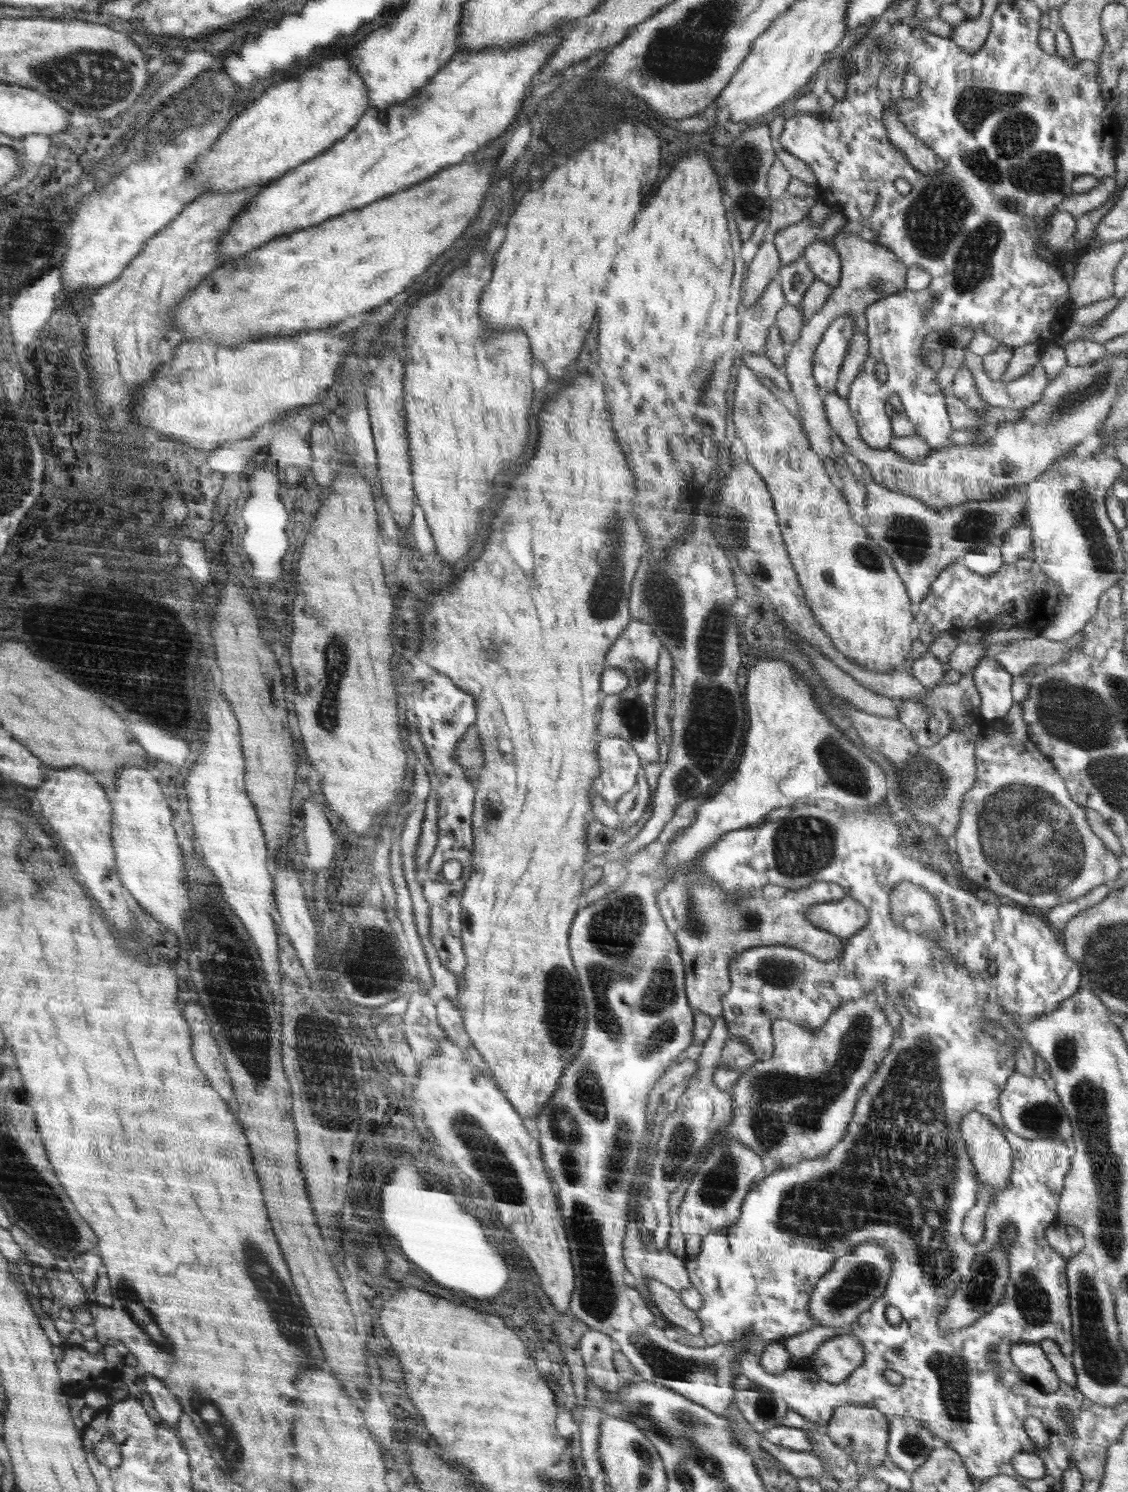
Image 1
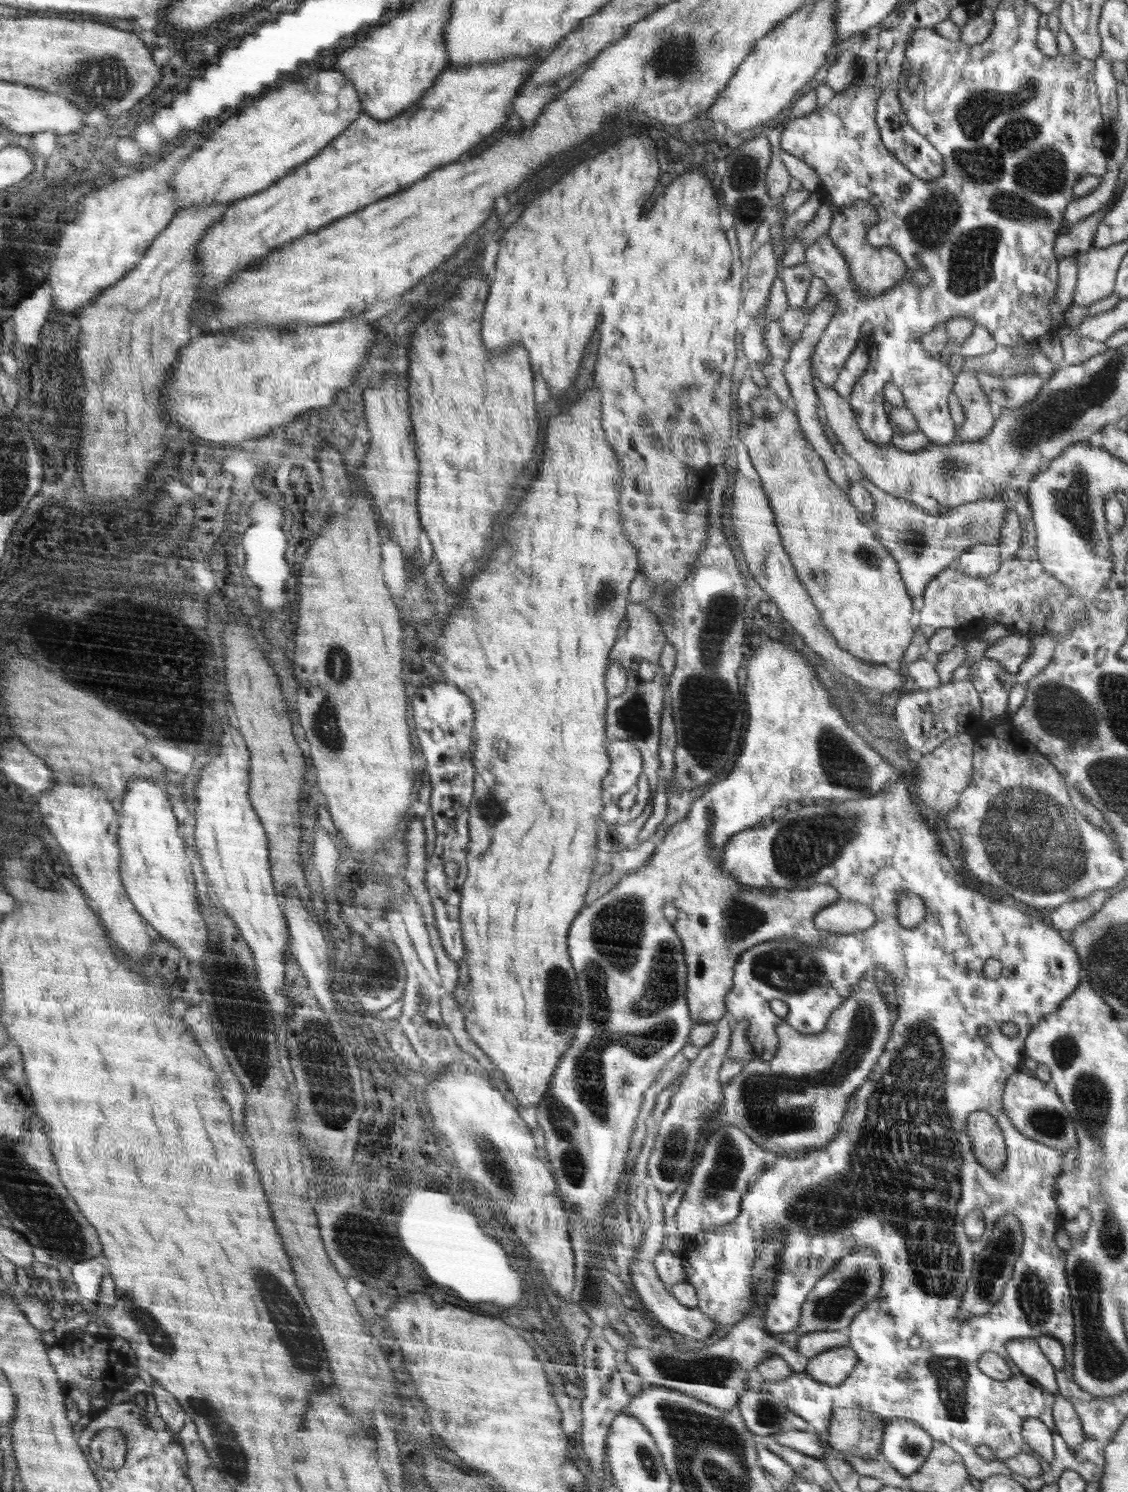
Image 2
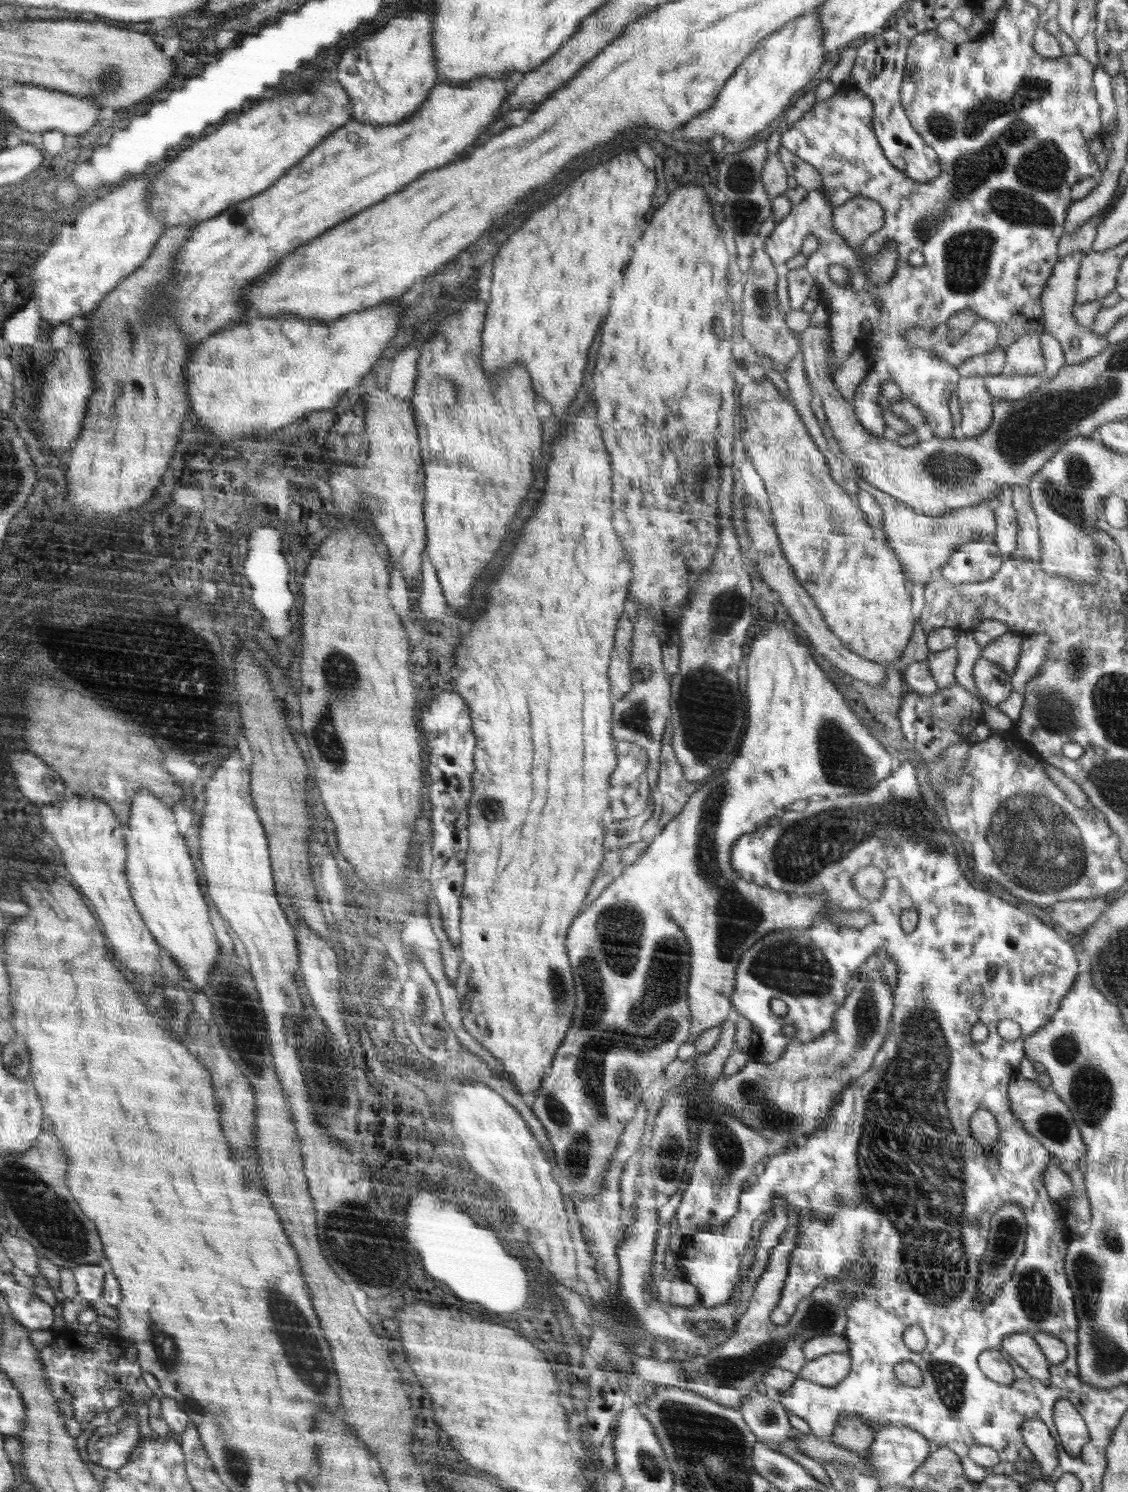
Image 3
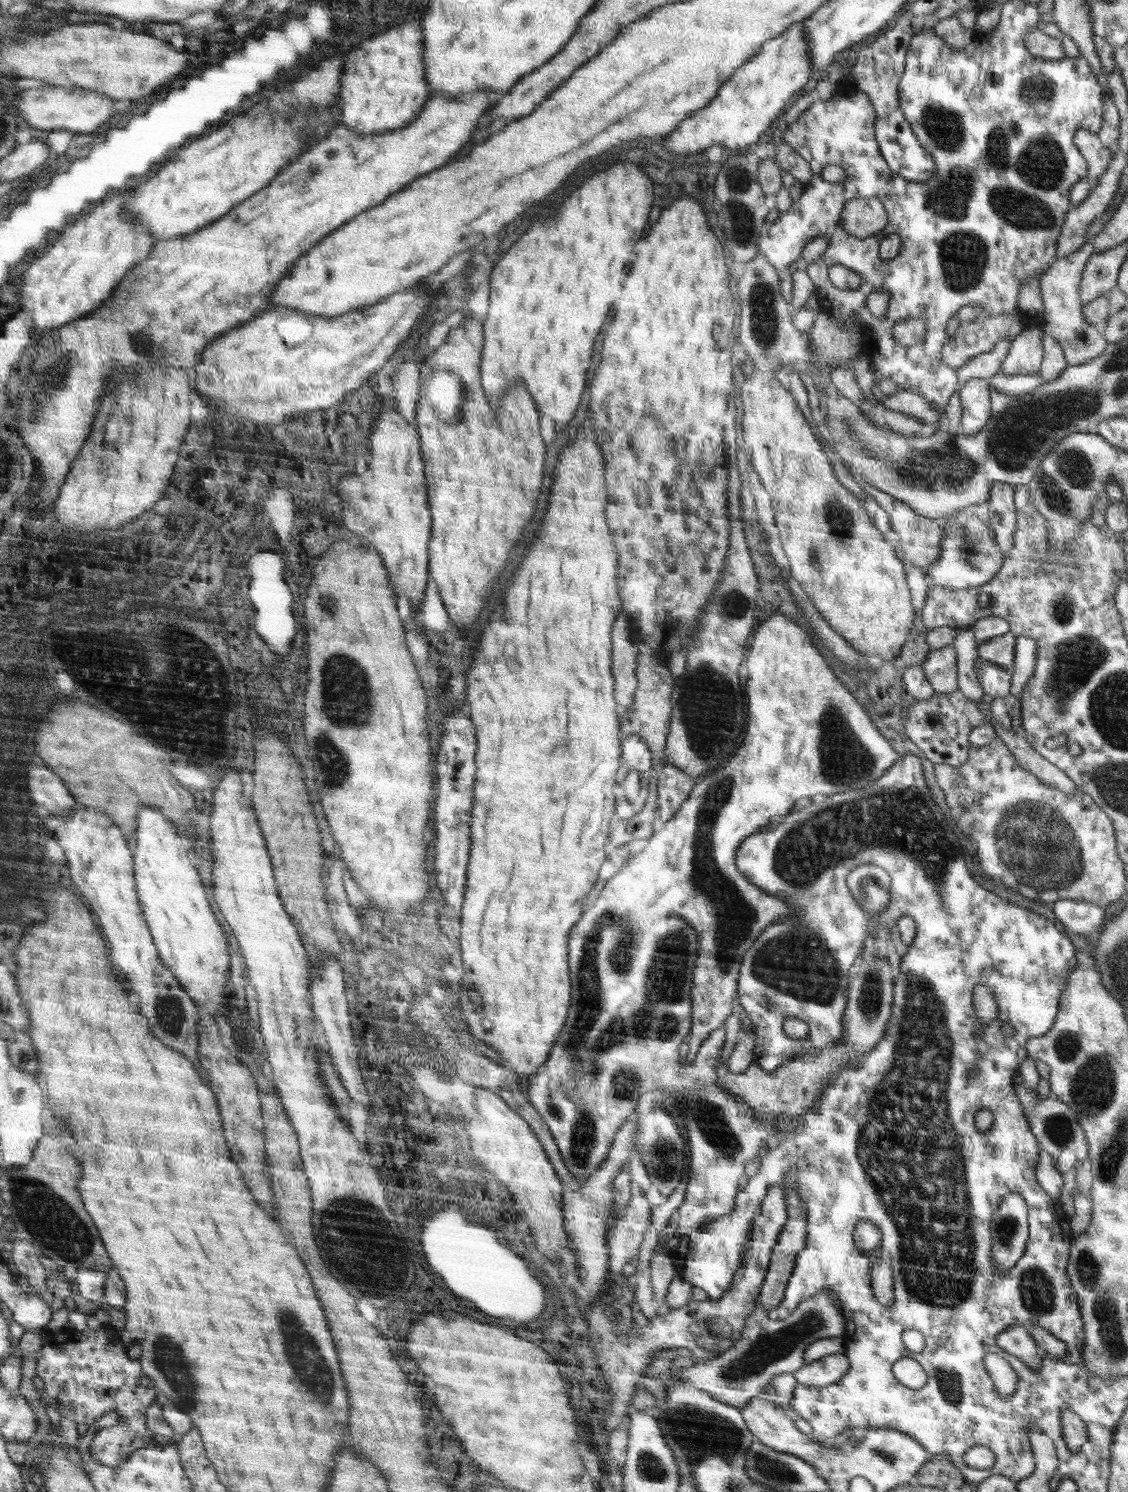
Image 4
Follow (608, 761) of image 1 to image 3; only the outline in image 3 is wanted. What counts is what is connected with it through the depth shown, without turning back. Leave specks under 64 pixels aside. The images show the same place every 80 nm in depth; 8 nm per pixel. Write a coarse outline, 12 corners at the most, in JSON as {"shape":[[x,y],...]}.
{"shape":[[617,741],[618,766],[612,783],[618,793],[646,770],[646,751]]}

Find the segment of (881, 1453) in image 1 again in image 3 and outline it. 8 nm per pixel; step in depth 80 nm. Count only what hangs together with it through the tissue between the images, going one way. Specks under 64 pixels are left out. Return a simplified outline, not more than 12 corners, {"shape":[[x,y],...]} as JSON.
{"shape":[[842,1417],[829,1440],[857,1454],[871,1447],[878,1426]]}

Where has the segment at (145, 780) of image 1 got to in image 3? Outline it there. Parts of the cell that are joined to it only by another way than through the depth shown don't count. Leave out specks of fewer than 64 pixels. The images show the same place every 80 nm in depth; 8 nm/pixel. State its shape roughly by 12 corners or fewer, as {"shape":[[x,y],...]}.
{"shape":[[150,790],[128,822],[146,926],[198,993],[220,952],[172,810]]}

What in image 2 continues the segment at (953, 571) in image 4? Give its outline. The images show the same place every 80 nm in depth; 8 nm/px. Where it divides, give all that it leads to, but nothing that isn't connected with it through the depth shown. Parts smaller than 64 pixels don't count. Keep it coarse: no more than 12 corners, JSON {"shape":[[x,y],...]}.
{"shape":[[977,545],[949,569],[982,579],[1001,564],[998,545]]}

